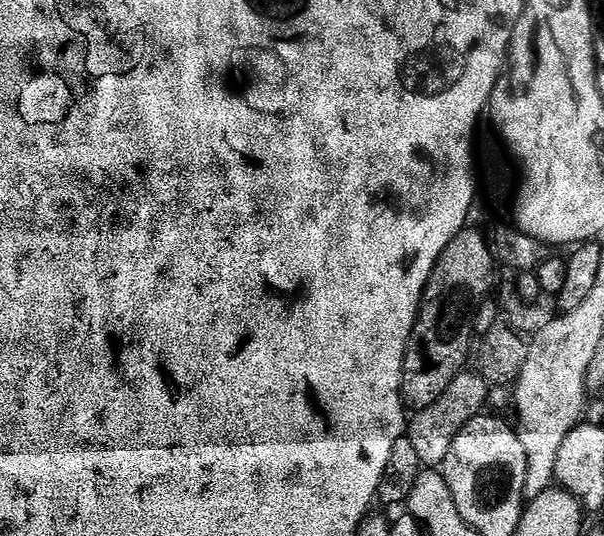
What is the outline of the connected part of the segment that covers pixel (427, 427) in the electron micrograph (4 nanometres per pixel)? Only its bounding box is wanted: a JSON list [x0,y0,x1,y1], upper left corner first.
[407,373,490,468]

